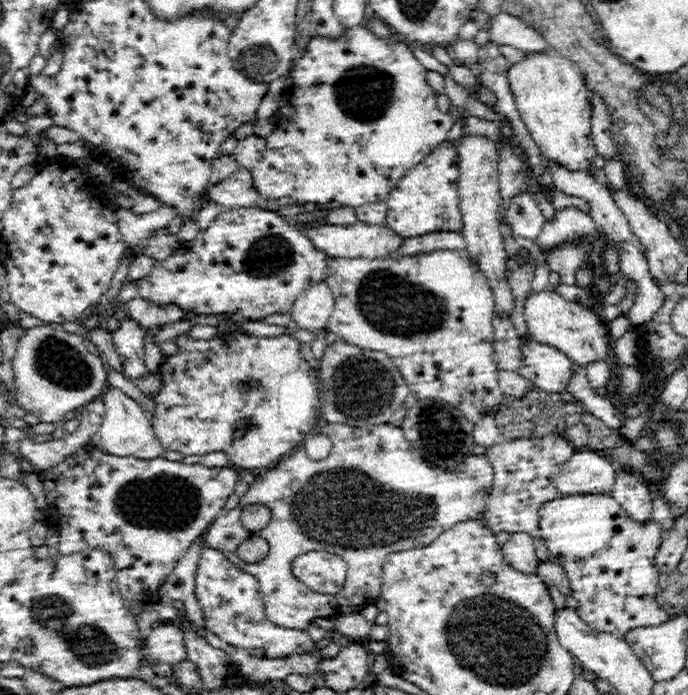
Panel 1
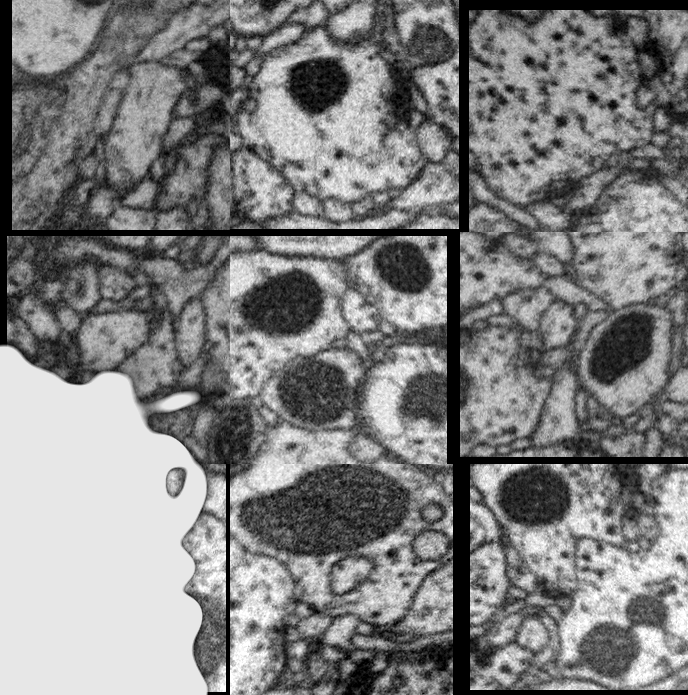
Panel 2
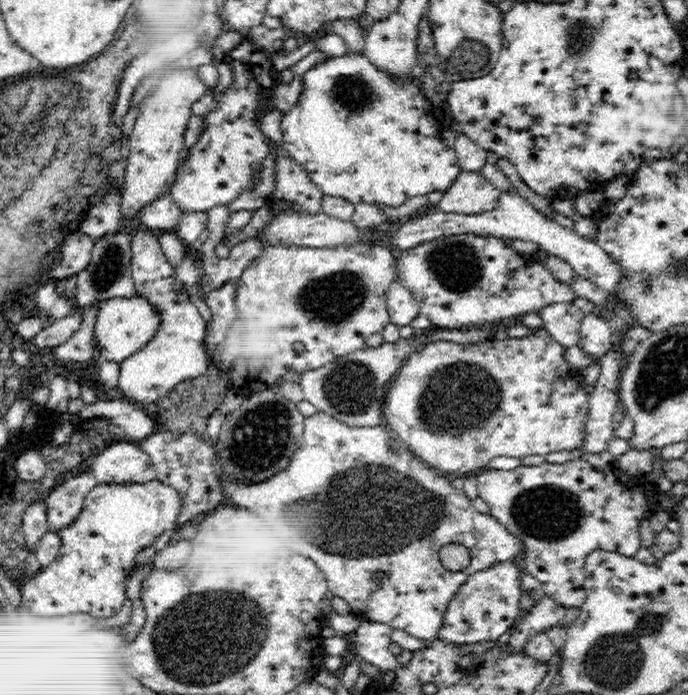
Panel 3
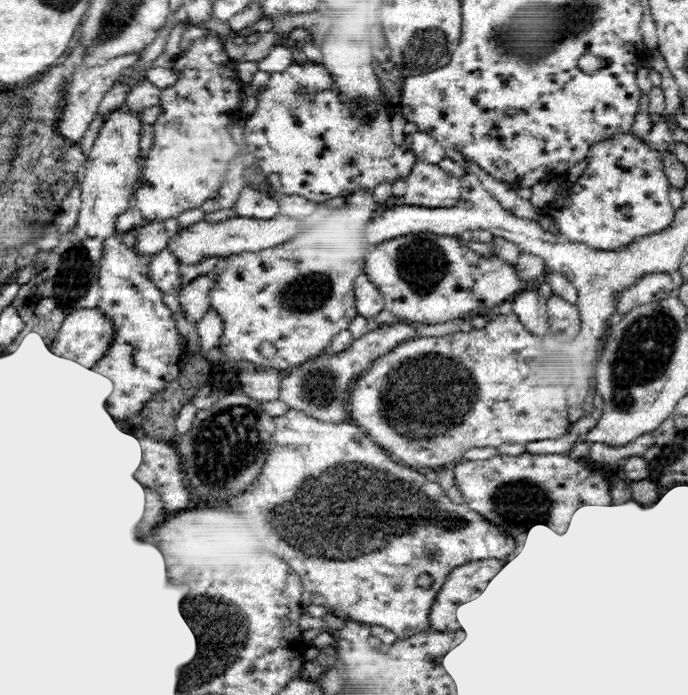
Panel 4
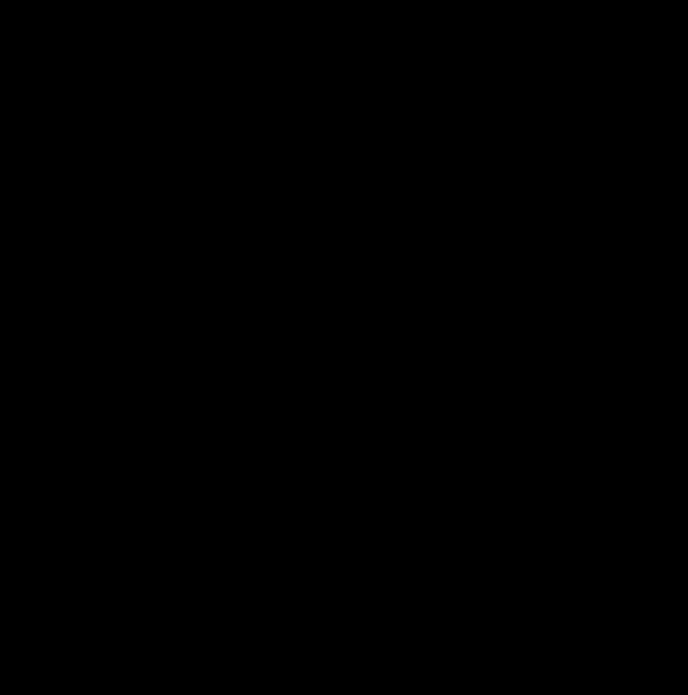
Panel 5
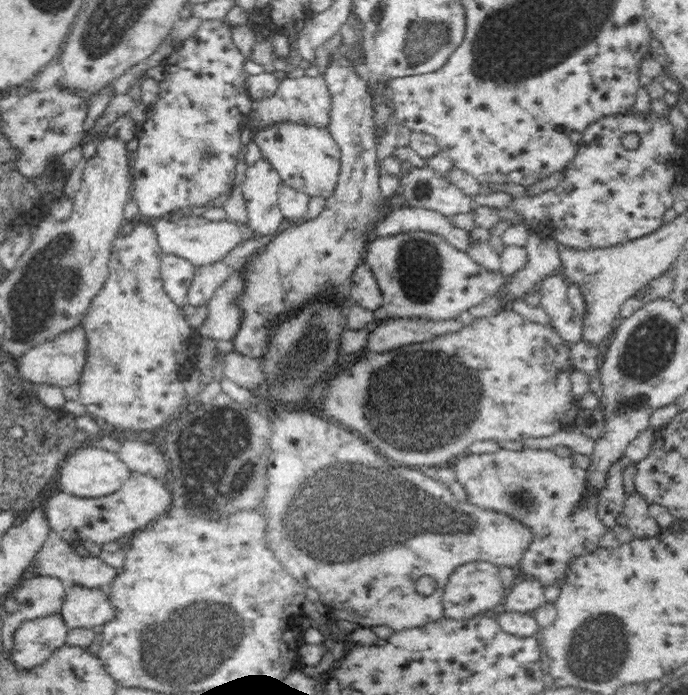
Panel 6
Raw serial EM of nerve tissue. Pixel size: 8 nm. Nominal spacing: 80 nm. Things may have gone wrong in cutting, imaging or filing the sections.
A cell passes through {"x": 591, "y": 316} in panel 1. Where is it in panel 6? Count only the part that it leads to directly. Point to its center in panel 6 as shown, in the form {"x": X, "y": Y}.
{"x": 60, "y": 361}

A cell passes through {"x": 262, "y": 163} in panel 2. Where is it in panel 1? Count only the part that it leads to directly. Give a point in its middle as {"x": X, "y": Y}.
{"x": 424, "y": 201}

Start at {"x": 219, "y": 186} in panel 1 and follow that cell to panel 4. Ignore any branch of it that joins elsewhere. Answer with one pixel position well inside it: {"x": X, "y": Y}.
{"x": 428, "y": 185}

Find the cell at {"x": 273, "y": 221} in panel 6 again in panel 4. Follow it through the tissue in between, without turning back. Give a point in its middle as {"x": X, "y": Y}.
{"x": 252, "y": 203}

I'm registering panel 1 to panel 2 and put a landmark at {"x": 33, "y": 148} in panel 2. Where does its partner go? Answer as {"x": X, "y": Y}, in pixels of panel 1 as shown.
{"x": 669, "y": 145}

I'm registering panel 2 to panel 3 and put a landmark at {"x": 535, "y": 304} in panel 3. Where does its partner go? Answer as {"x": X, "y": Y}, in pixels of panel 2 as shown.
{"x": 499, "y": 290}

